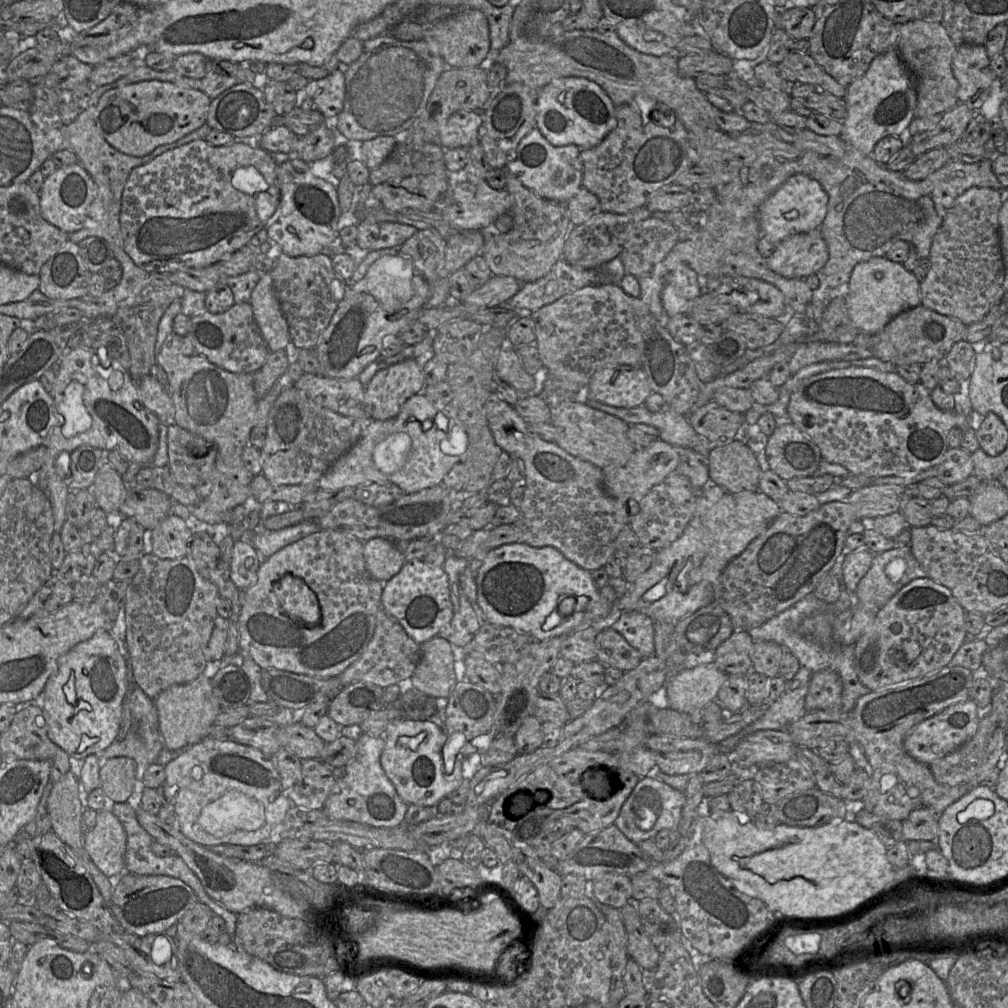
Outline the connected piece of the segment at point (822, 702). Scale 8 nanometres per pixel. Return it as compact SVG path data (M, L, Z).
M824 669L815 672L805 698L806 711L840 710L842 689L842 681L835 671Z

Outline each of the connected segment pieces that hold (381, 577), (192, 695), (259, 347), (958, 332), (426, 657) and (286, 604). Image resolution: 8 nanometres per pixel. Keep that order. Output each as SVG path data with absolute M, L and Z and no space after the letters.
M383 537L365 541L363 556L370 575L383 583L395 576L406 562L397 543Z
M203 673L192 682L167 688L154 702L164 747L173 751L185 750L206 738L221 707L213 694L211 680Z
M235 303L229 310L222 313L206 311L192 317L191 330L187 336L194 346L196 355L203 355L211 363L232 373L245 374L258 371L271 353L256 323L249 303Z
M919 305L907 314L893 317L878 333L873 335L873 357L896 366L902 364L924 364L931 360L944 362L954 344L966 340L967 325L962 321L939 314Z
M439 636L422 645L422 656L411 679L420 692L434 698L449 698L457 684L453 645Z
M286 574L273 587L286 613L309 626L320 624L321 609L317 596L302 579Z

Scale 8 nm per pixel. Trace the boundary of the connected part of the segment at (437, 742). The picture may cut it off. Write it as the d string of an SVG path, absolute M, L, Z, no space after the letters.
M398 719L388 724L384 731L385 746L380 756L381 766L394 785L398 795L408 804L434 806L449 793L460 786L463 781L462 766L465 756L459 754L454 770L450 774L444 772L442 747L446 741L443 729L431 721Z

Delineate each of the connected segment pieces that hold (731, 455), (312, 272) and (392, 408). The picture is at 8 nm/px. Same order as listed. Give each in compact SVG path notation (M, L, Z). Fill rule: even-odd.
M732 440L710 451L710 483L733 493L759 491L760 467L751 449L738 440Z
M282 251L275 259L269 276L274 282L274 292L282 312L288 322L290 332L290 347L292 349L315 348L324 329L328 326L338 305L345 296L346 279L340 275L329 275L328 265L331 258L326 256L292 256Z
M408 359L379 370L365 386L365 398L372 405L372 420L387 420L398 415L411 396L425 386L422 365Z

